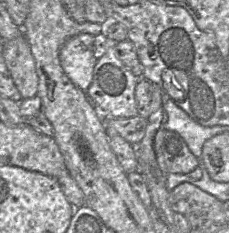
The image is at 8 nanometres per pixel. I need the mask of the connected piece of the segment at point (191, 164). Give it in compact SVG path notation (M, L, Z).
M161 130L156 137L156 155L160 169L168 174L189 174L199 167L197 158L184 139L171 130Z

